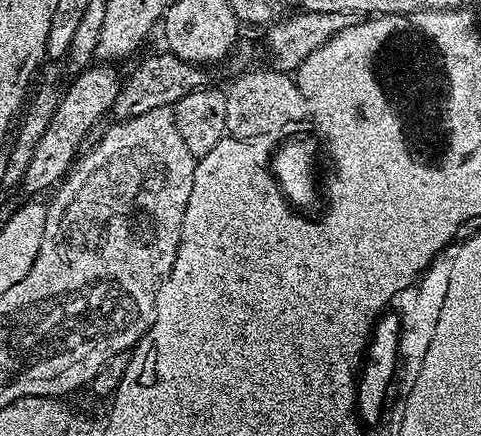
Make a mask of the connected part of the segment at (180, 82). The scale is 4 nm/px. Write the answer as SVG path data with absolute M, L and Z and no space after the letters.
M160 50L145 56L133 68L133 73L126 75L121 82L121 89L117 93L111 109L111 116L114 121L130 120L137 118L139 114L147 114L158 106L175 105L179 98L187 98L195 90L206 87L210 83L209 76L204 67L200 64L183 62L173 52Z

